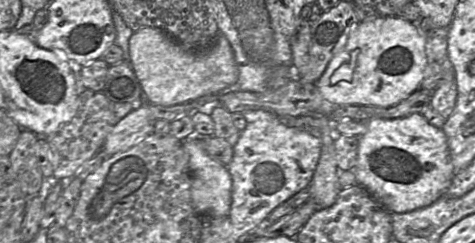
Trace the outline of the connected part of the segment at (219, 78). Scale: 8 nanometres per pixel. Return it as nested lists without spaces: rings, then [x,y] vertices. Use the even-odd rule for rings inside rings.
[[[144,27],[129,40],[129,64],[150,104],[173,106],[216,94],[238,81],[239,71],[228,39],[219,34],[205,52],[191,52],[181,47],[159,28]]]

